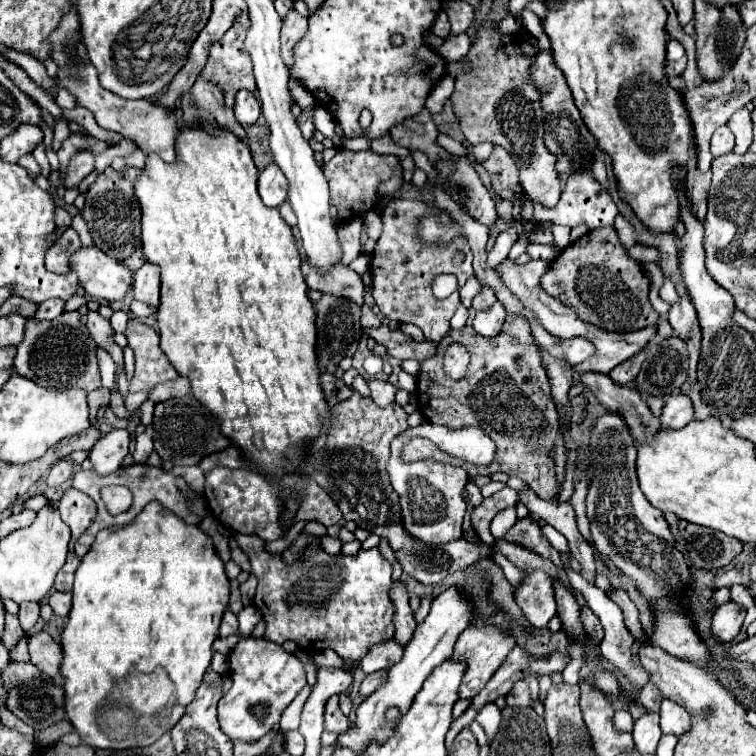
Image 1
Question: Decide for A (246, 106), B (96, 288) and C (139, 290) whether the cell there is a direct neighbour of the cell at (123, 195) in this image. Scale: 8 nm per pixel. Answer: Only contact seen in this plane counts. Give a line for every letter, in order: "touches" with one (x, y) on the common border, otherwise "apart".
A: apart
B: touches (114, 257)
C: touches (140, 266)

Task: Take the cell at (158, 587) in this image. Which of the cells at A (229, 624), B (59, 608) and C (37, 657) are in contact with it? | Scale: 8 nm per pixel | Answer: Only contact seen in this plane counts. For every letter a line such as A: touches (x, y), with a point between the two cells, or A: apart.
A: touches (220, 622)
B: touches (71, 604)
C: touches (60, 664)

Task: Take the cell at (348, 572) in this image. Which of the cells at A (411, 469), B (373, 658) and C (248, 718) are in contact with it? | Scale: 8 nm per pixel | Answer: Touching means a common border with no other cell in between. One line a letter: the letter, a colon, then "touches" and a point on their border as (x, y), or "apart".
A: apart
B: touches (373, 645)
C: touches (271, 641)

